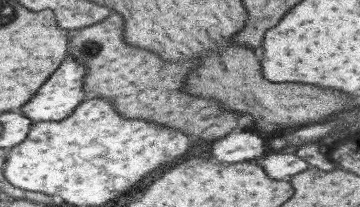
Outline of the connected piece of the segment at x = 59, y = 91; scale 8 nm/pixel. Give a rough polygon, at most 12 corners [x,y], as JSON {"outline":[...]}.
{"outline":[[66,57],[20,113],[64,119],[88,95],[86,68]]}

